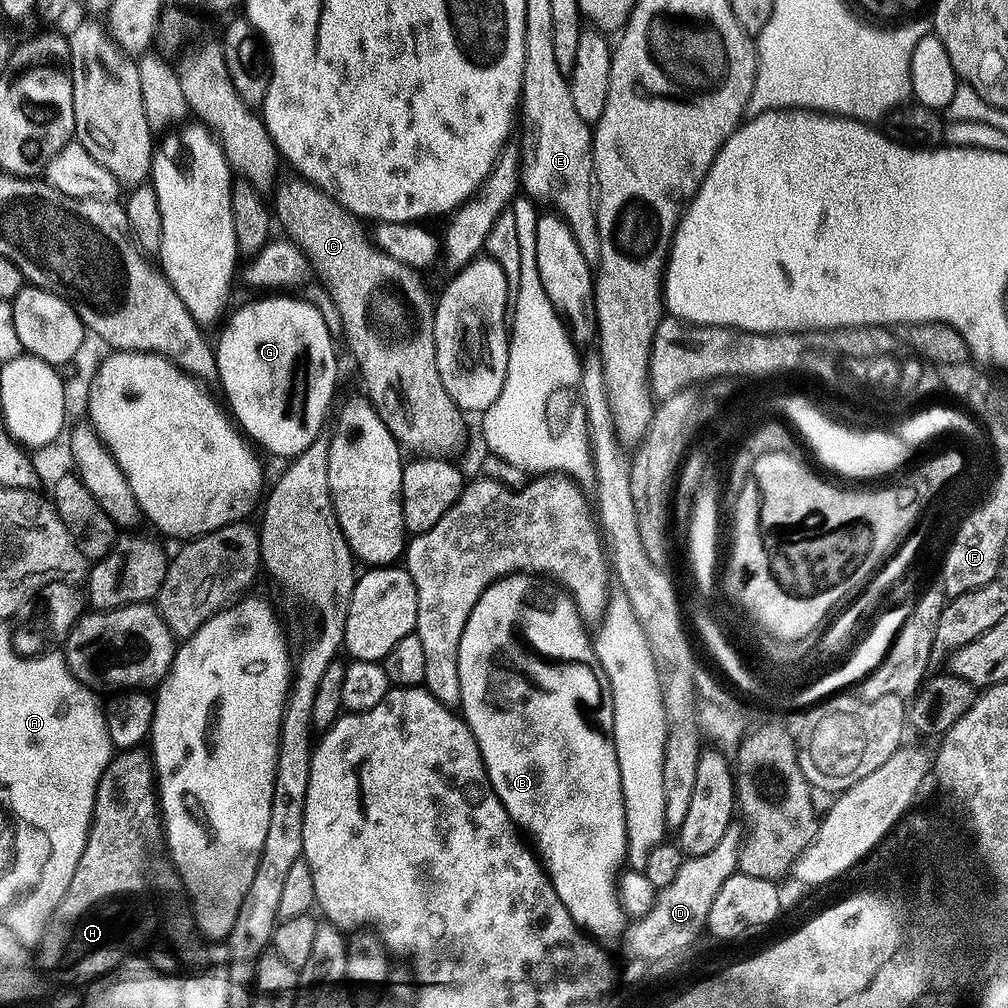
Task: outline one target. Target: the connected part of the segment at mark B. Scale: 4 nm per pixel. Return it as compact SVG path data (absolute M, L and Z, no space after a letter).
M513 574L495 580L474 602L474 610L470 610L470 618L466 618L466 626L462 630L462 638L458 646L458 682L460 683L459 711L462 713L468 728L474 734L474 742L478 742L478 750L482 754L482 762L486 766L486 774L490 778L490 786L494 794L506 806L512 823L517 829L532 835L535 855L543 869L548 873L558 898L562 898L562 906L570 910L570 918L584 929L585 933L608 940L611 936L619 937L626 928L624 909L620 906L618 895L618 877L625 867L628 854L628 835L626 834L626 810L622 798L622 778L618 770L618 754L612 741L612 701L606 698L606 688L602 683L602 673L596 662L596 649L587 632L585 621L580 619L580 611L571 597L566 594L551 596L544 588L539 588L537 577L532 574Z

